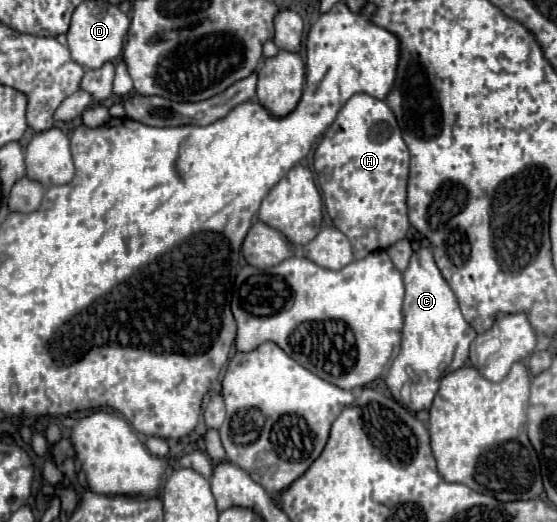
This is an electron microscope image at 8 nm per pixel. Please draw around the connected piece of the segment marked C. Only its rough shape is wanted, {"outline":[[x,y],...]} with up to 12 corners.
{"outline":[[429,248],[403,272],[385,384],[411,412],[469,358],[475,330]]}

